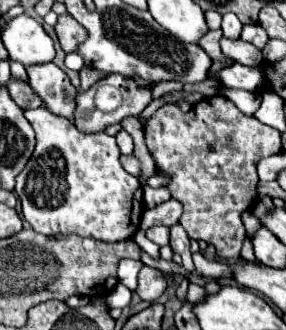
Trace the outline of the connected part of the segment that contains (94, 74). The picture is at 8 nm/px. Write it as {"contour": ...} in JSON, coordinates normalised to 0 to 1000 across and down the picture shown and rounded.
{"contour":[[[294,203],[290,209],[283,209],[276,227],[283,239],[280,267],[287,267],[290,273],[308,273],[318,258],[332,258],[339,245],[346,245],[360,233],[371,233],[378,224],[339,215],[336,209],[311,209],[308,203]]]}

